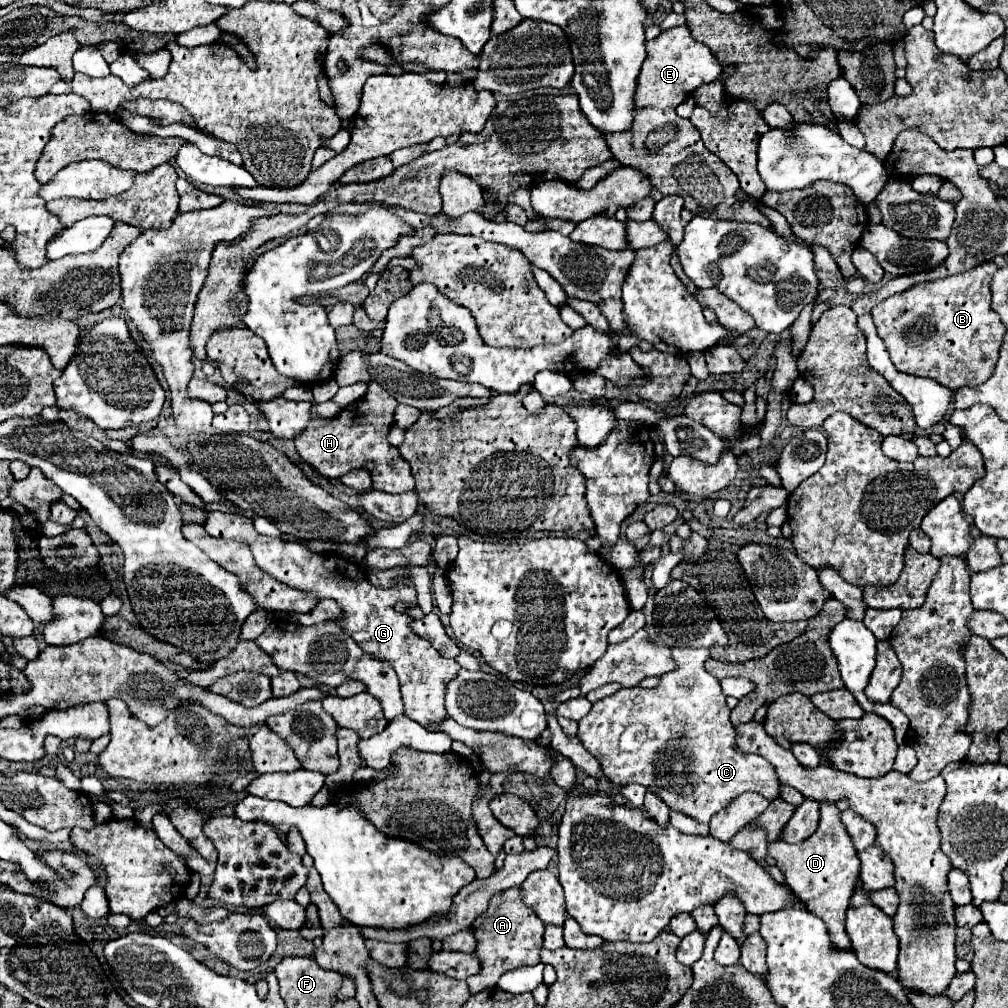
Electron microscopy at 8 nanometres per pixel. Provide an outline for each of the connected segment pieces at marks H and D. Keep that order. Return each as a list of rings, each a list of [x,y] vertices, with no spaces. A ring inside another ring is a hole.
[[[368,382],[366,394],[352,402],[348,408],[342,408],[338,416],[330,418],[328,422],[322,418],[312,418],[308,428],[296,436],[298,452],[302,452],[302,458],[320,474],[344,476],[350,470],[368,468],[376,490],[384,490],[390,494],[408,492],[414,488],[410,466],[400,456],[398,448],[390,446],[386,440],[390,428],[394,426],[396,406],[398,402],[378,382]]]
[[[820,802],[820,824],[810,838],[790,846],[784,846],[782,840],[772,842],[768,844],[768,854],[782,870],[786,886],[790,886],[802,898],[802,902],[806,902],[806,908],[814,916],[824,920],[834,946],[850,950],[852,944],[846,934],[846,910],[850,904],[850,896],[858,884],[860,860],[840,820],[840,810],[836,808],[836,804]]]

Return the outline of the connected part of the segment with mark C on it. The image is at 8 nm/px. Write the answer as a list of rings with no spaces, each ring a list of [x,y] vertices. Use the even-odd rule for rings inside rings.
[[[672,648],[670,652],[672,652],[672,658],[674,658],[674,662],[676,662],[676,668],[674,668],[672,672],[662,674],[656,688],[622,688],[622,690],[618,690],[616,694],[604,698],[604,700],[600,700],[600,702],[596,702],[596,704],[592,706],[592,710],[590,710],[582,720],[578,720],[578,738],[580,738],[580,742],[584,744],[584,748],[586,748],[594,758],[598,758],[598,762],[602,764],[604,774],[606,774],[614,784],[618,784],[618,786],[624,786],[624,784],[642,784],[642,786],[646,786],[652,794],[656,794],[660,800],[664,800],[666,806],[670,806],[672,810],[682,812],[682,814],[686,814],[686,816],[690,816],[690,818],[702,822],[702,824],[708,824],[710,818],[712,818],[716,812],[720,812],[720,810],[722,810],[726,804],[730,804],[736,796],[740,796],[740,794],[744,794],[744,792],[748,792],[748,790],[758,792],[758,794],[761,794],[764,798],[768,798],[769,801],[772,801],[772,798],[778,796],[778,792],[780,792],[778,776],[776,776],[776,772],[774,772],[774,768],[770,766],[768,760],[764,760],[762,756],[756,758],[754,754],[740,752],[740,748],[736,746],[736,734],[734,734],[734,726],[730,724],[730,718],[728,718],[728,716],[730,716],[730,708],[726,706],[726,696],[724,696],[724,692],[722,692],[722,688],[720,688],[720,682],[718,682],[710,672],[706,672],[704,666],[706,660],[710,658],[710,648]]]

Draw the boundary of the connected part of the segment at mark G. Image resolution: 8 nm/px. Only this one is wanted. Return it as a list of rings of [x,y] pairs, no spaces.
[[[208,512],[204,528],[210,536],[220,536],[228,540],[238,540],[238,542],[248,542],[254,554],[256,564],[274,576],[278,582],[296,588],[304,594],[312,594],[322,602],[324,598],[332,598],[340,610],[342,616],[334,618],[334,622],[348,634],[368,656],[386,662],[390,668],[400,678],[400,692],[404,700],[404,710],[406,716],[418,722],[420,726],[432,730],[438,726],[442,720],[448,718],[446,706],[444,706],[444,696],[446,696],[446,686],[454,676],[460,672],[460,664],[454,658],[442,658],[436,648],[412,630],[412,616],[408,612],[396,612],[392,604],[398,602],[416,602],[416,590],[414,582],[408,574],[398,574],[388,588],[374,586],[370,578],[364,574],[364,570],[356,568],[354,576],[350,576],[346,570],[328,570],[326,560],[332,556],[316,554],[310,552],[304,544],[292,542],[292,540],[282,540],[282,538],[270,538],[262,536],[256,532],[252,518],[242,516],[242,514],[226,514],[226,512]]]

